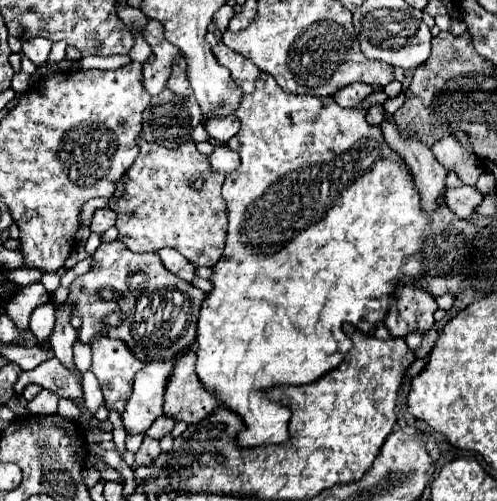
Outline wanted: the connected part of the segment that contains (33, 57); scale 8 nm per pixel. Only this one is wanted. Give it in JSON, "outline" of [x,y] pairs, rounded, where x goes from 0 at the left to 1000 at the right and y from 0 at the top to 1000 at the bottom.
{"outline":[[[72,74],[72,78],[56,78],[48,90],[44,90],[44,106],[72,130],[85,130],[93,126],[97,110],[101,110],[101,94],[105,86],[89,74]]]}

